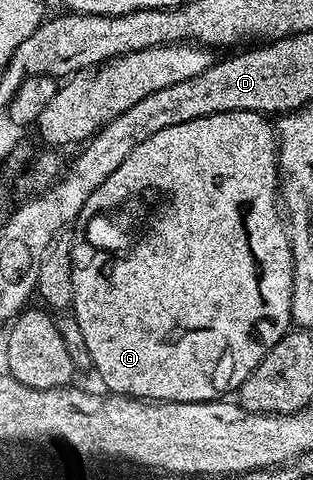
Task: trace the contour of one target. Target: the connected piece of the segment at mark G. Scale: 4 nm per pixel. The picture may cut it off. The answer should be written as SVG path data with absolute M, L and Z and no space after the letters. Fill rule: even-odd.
M251 110L244 112L220 112L212 116L204 116L196 120L188 120L184 124L172 124L172 128L164 128L160 132L156 132L156 136L148 136L148 140L144 140L144 144L136 144L136 148L132 152L128 152L128 160L124 160L124 164L120 164L120 168L116 168L116 172L112 172L112 176L108 176L108 180L104 180L104 184L100 184L96 188L96 192L92 192L92 196L88 196L88 200L84 204L82 214L105 215L107 212L117 211L120 204L124 204L128 194L134 194L137 189L152 186L156 188L156 192L161 194L169 194L170 207L166 212L158 217L158 221L154 224L154 233L150 234L148 241L137 253L132 254L130 260L136 260L134 268L126 264L116 266L116 270L111 274L100 274L96 278L90 276L90 268L94 264L94 268L100 268L100 260L97 250L85 242L75 245L75 253L77 262L73 268L72 286L73 286L73 304L71 306L72 315L80 325L80 330L88 348L89 356L92 360L92 368L94 372L98 372L104 387L107 391L114 394L122 394L126 397L141 398L145 401L163 401L163 402L212 402L221 399L229 392L237 391L239 386L244 384L244 380L257 366L260 360L264 360L264 356L270 349L280 341L282 337L291 329L292 319L290 309L292 308L292 292L294 291L294 261L292 260L291 244L289 231L287 230L283 215L280 213L280 175L278 172L278 144L276 141L276 130L272 125L271 119L264 114L257 114ZM132 280L142 280L144 292L142 292L142 314L140 308L136 308L136 314L128 314L128 310L122 312L122 304L126 302L118 302L118 294L112 292L122 292L122 288L116 286L130 286Z

